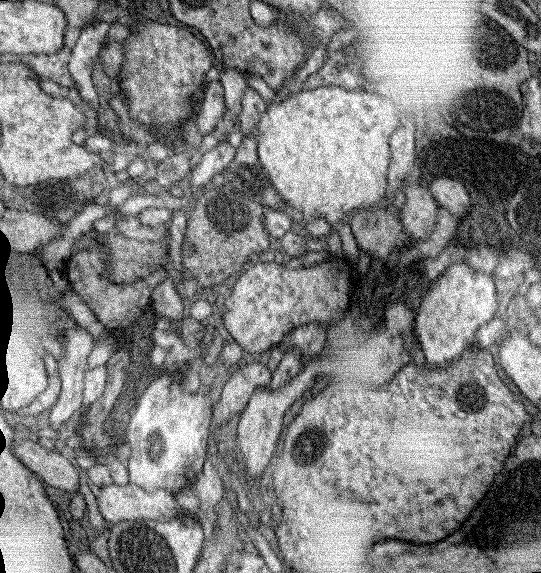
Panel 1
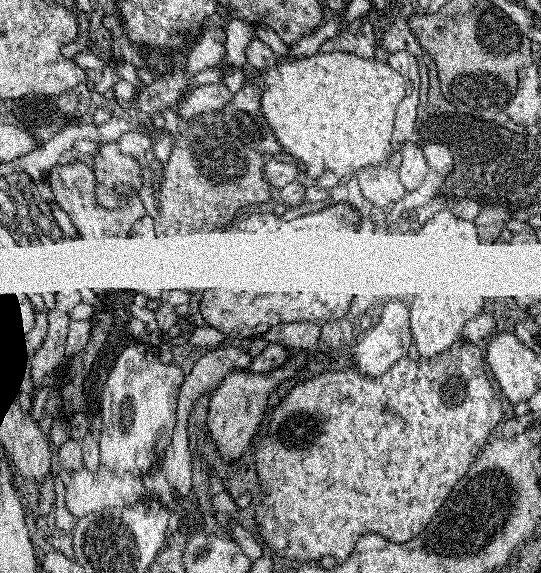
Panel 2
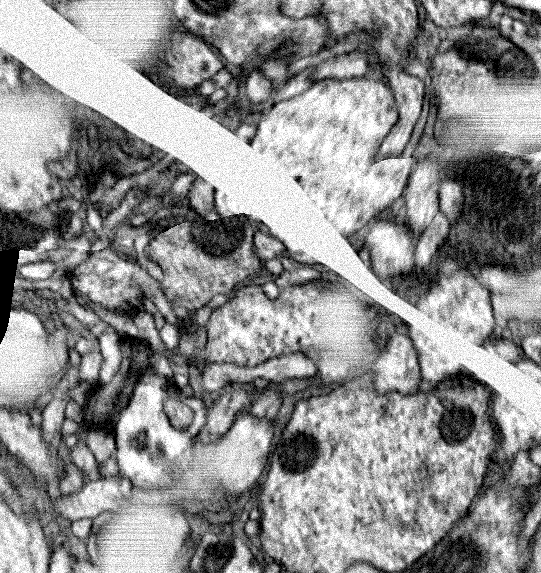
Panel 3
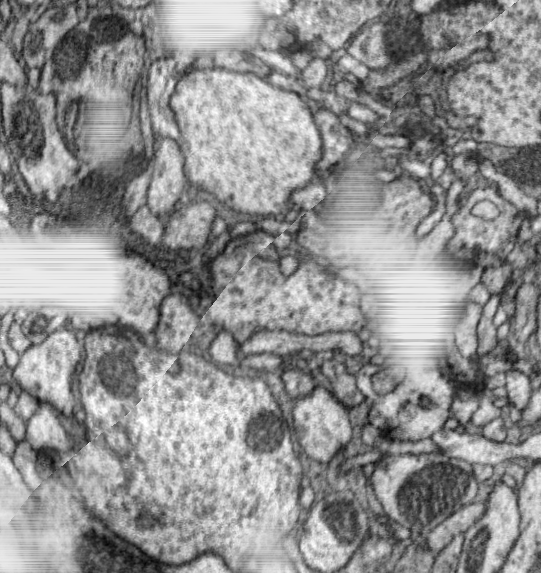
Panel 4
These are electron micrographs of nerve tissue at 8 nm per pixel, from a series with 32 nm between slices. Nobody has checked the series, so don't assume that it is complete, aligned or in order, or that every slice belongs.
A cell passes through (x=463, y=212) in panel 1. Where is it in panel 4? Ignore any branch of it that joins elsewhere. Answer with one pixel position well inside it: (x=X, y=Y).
(x=134, y=198)

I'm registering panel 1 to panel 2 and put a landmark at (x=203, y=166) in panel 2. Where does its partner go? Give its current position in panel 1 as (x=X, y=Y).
(x=215, y=223)

